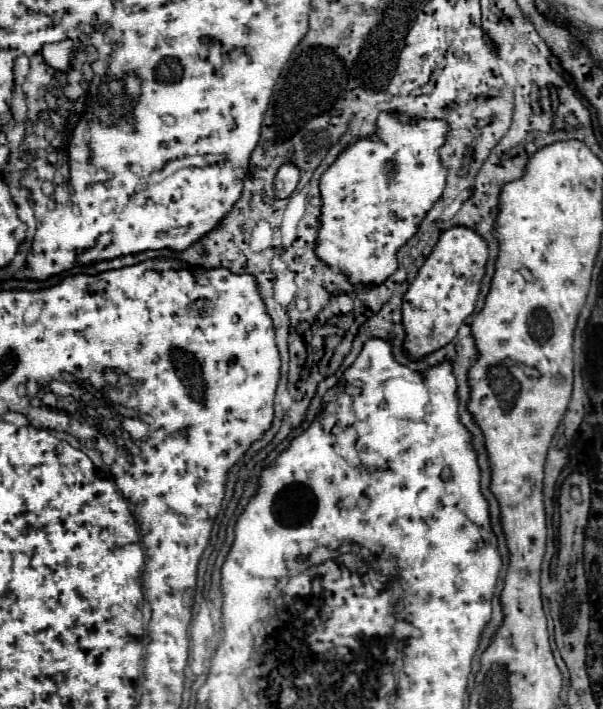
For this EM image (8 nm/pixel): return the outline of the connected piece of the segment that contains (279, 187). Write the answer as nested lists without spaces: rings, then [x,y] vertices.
[[[291,163],[281,166],[274,178],[276,198],[288,198],[298,186],[298,180],[300,180],[300,170],[296,166]]]

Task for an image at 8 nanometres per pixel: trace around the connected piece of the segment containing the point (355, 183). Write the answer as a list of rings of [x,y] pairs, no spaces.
[[[382,112],[376,120],[376,140],[358,138],[340,152],[320,178],[322,210],[314,252],[326,266],[338,266],[352,284],[374,286],[384,284],[398,270],[398,250],[418,232],[428,210],[444,194],[448,168],[440,162],[440,146],[446,144],[448,132],[450,124],[442,118],[414,118],[404,122],[398,112]]]

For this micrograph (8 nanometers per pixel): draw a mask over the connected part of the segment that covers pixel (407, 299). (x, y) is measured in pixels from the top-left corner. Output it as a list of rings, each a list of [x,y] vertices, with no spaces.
[[[452,226],[446,230],[432,254],[426,258],[416,280],[410,284],[402,302],[402,326],[404,326],[404,352],[412,362],[450,344],[460,324],[474,312],[482,278],[488,264],[486,240],[466,226]]]

